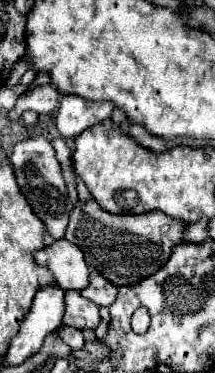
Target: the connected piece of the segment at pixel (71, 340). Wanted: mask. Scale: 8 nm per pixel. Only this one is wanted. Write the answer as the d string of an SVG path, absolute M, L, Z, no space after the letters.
M61 328L61 330L57 330L57 336L59 336L69 348L81 348L81 346L85 344L83 334L81 334L79 330L75 330L75 328Z

